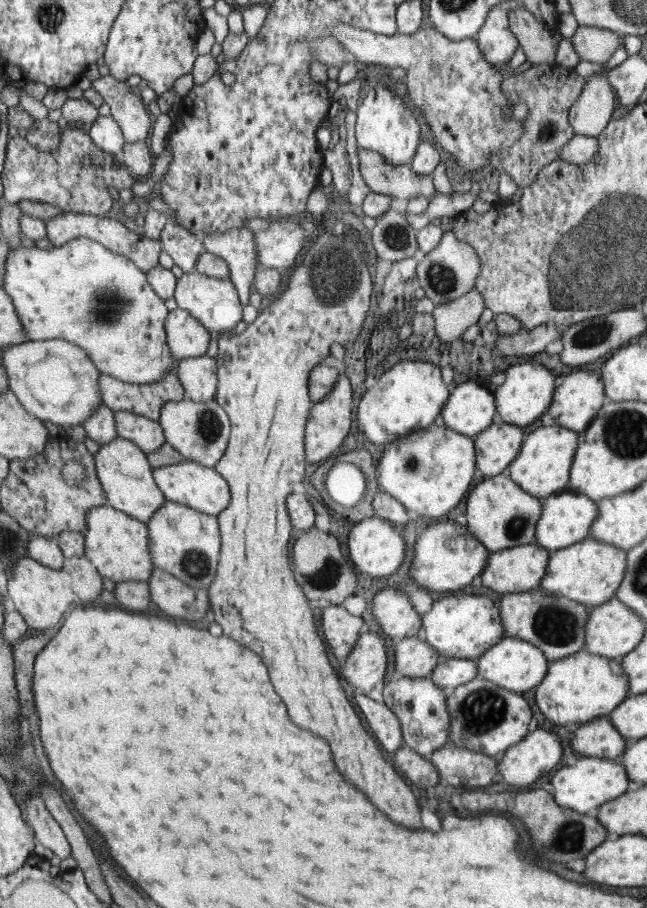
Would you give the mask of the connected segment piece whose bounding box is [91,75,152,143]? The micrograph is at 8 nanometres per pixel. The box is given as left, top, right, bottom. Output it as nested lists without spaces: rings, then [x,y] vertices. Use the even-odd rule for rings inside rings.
[[[111,75],[92,81],[102,100],[110,107],[110,116],[121,125],[126,143],[145,140],[152,128],[152,120],[138,96],[130,92],[126,82],[117,81]]]

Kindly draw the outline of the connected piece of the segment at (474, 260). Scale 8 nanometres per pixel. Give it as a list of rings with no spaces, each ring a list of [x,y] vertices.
[[[449,229],[433,251],[419,257],[417,277],[419,286],[425,290],[425,296],[437,305],[456,300],[475,288],[481,268],[480,255],[473,245],[462,241]]]

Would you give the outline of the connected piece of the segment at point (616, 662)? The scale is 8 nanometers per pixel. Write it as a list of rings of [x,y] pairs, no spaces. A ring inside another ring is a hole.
[[[580,650],[550,664],[549,674],[534,690],[536,704],[550,722],[574,728],[616,710],[629,696],[629,679],[620,659]]]

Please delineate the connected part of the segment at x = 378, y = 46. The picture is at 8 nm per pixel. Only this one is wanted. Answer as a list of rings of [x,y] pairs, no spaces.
[[[342,23],[331,26],[329,37],[341,44],[363,67],[380,65],[406,71],[410,104],[422,112],[436,142],[455,157],[457,166],[466,175],[474,175],[479,168],[487,166],[491,155],[512,147],[524,134],[521,121],[502,116],[502,111],[512,106],[501,87],[504,76],[482,56],[475,38],[450,40],[430,26],[420,28],[412,35],[396,33],[388,37]]]

